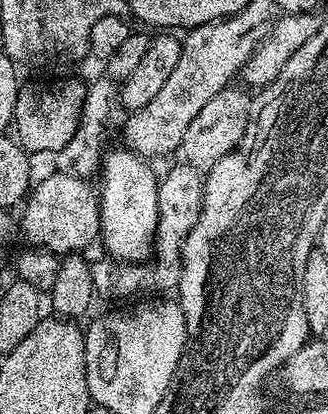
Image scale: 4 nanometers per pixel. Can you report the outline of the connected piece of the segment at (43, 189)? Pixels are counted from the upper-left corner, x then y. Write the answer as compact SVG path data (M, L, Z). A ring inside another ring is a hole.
M56 170L50 171L50 176L45 176L41 181L32 185L27 199L24 201L25 213L19 216L19 232L26 236L30 245L38 248L46 248L49 252L57 253L64 258L70 254L81 254L86 250L92 240L96 241L101 234L101 202L96 187L89 185L88 179L80 176L68 176Z

